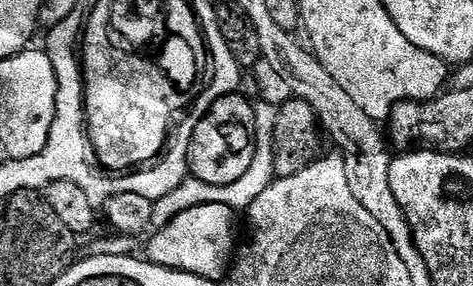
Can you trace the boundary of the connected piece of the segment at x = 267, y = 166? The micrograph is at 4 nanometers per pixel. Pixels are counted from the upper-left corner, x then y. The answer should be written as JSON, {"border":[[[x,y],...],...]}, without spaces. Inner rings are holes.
{"border":[[[259,101],[254,107],[254,115],[256,116],[256,148],[248,172],[244,172],[244,176],[240,176],[240,180],[232,180],[232,184],[223,186],[204,184],[204,180],[187,176],[180,184],[180,188],[174,188],[172,192],[168,192],[168,196],[164,196],[163,199],[154,203],[154,222],[158,226],[168,224],[173,218],[180,216],[180,212],[188,212],[188,208],[196,208],[200,204],[224,204],[235,212],[249,211],[256,196],[260,196],[260,192],[264,192],[264,188],[268,188],[270,183],[275,181],[274,129],[276,128],[278,107],[272,103]]]}

